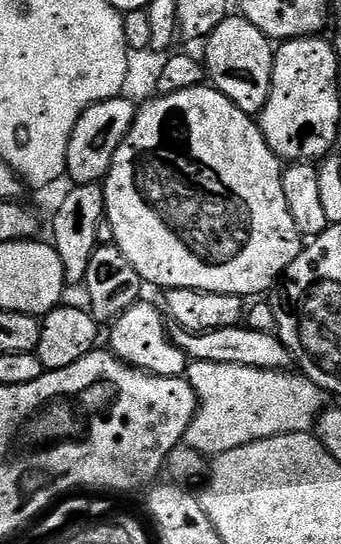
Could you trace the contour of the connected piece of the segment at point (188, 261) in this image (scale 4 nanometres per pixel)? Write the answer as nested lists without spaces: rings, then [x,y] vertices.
[[[211,85],[186,88],[186,92],[161,94],[153,97],[153,102],[141,105],[136,112],[136,119],[118,152],[114,152],[114,160],[110,164],[110,172],[104,179],[104,212],[113,225],[114,244],[134,264],[134,272],[138,272],[141,283],[152,286],[164,286],[165,291],[174,288],[190,288],[211,294],[239,294],[264,296],[268,289],[277,285],[278,279],[298,260],[302,249],[302,235],[298,224],[294,224],[294,216],[286,208],[286,192],[282,192],[282,162],[276,153],[266,144],[259,125],[253,115],[242,112],[222,92],[212,89]]]

